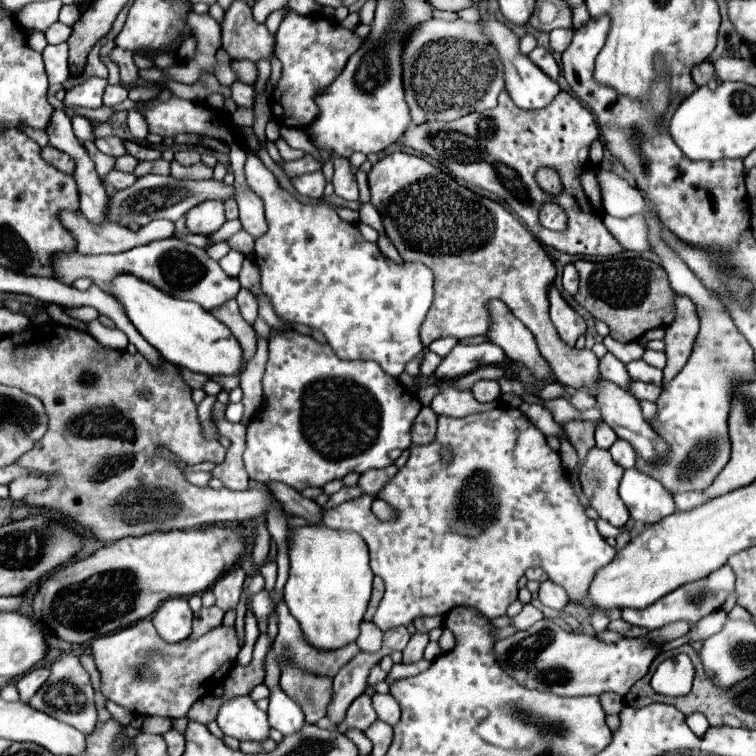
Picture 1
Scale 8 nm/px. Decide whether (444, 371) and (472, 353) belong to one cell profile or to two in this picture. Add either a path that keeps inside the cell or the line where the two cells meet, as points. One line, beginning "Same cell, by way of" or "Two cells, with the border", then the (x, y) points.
Same cell, by way of (463, 360)

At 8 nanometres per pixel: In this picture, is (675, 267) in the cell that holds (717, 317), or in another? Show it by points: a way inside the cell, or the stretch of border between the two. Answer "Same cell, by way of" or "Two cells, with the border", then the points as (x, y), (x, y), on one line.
Same cell, by way of (696, 292)

